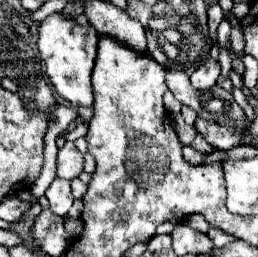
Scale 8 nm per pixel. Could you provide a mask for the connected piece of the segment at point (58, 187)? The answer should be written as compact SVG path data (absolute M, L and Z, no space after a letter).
M56 178L50 188L46 190L46 198L50 202L50 210L58 216L66 216L68 210L72 208L72 190L70 190L70 182L68 180L62 180L62 178Z

